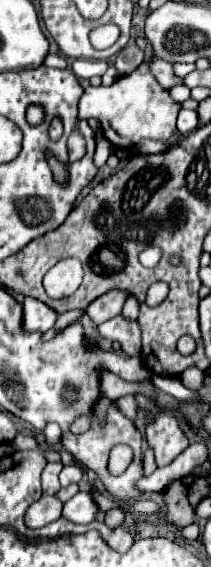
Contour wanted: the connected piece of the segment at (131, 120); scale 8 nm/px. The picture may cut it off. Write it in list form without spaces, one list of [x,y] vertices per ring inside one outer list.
[[[142,63],[138,71],[118,77],[108,87],[88,85],[80,99],[78,115],[80,119],[88,119],[88,117],[98,119],[102,131],[106,133],[106,139],[114,147],[126,149],[142,139],[168,139],[176,129],[178,111],[180,111],[180,103],[176,103],[170,97],[170,93],[156,81],[152,71],[146,69],[146,63]]]

